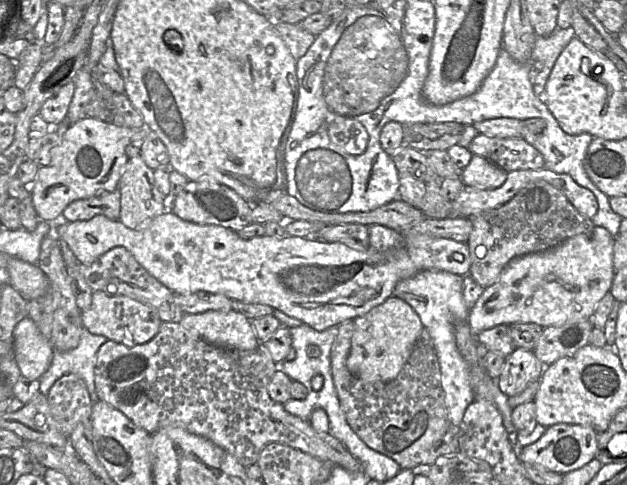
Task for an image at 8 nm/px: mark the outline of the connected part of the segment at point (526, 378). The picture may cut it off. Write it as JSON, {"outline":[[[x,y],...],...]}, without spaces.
{"outline":[[[516,348],[505,360],[497,385],[502,393],[508,397],[520,394],[530,383],[540,379],[545,366],[540,362],[533,350]]]}

